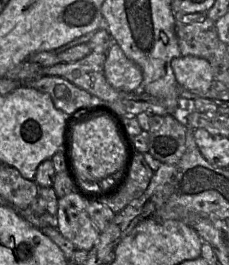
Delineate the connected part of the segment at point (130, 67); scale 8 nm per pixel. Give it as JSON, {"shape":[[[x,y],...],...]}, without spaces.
{"shape":[[[116,43],[106,53],[104,75],[114,89],[124,93],[134,92],[142,87],[143,74],[140,67]]]}

